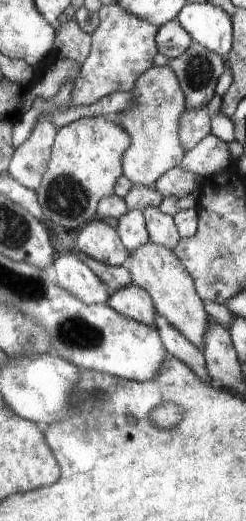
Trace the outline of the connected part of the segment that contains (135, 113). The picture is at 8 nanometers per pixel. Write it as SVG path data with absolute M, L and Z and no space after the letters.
M169 64L154 65L135 82L131 109L115 117L131 138L130 147L122 159L122 175L129 178L132 185L154 185L166 171L182 162L186 149L180 139L180 127L185 113L185 92Z

